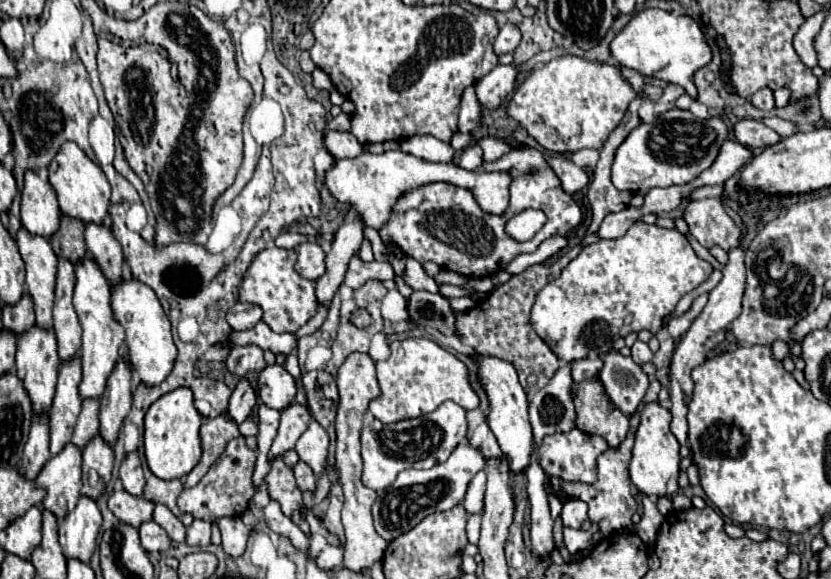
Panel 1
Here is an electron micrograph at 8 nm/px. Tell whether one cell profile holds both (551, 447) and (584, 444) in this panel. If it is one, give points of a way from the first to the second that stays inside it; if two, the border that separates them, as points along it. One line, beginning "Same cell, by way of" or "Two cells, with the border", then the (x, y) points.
Same cell, by way of (585, 446)

